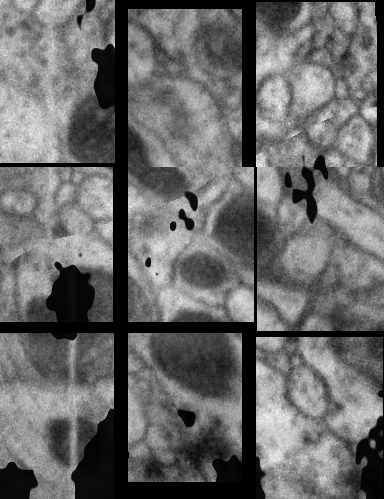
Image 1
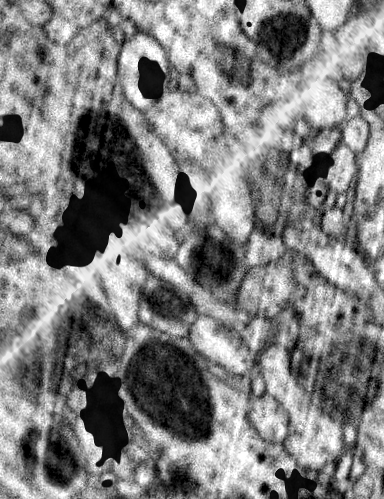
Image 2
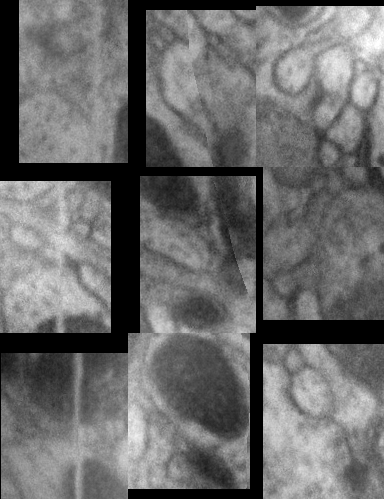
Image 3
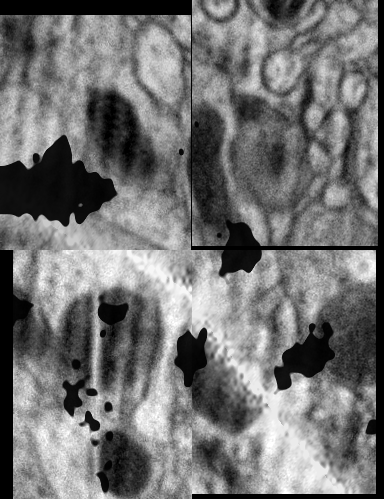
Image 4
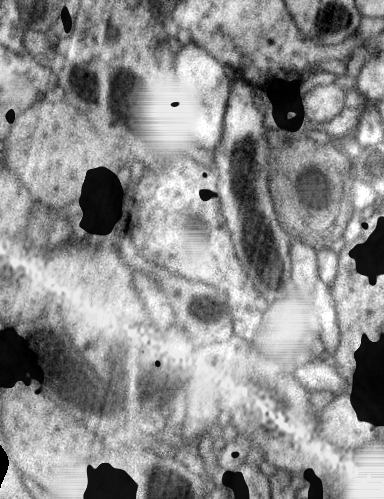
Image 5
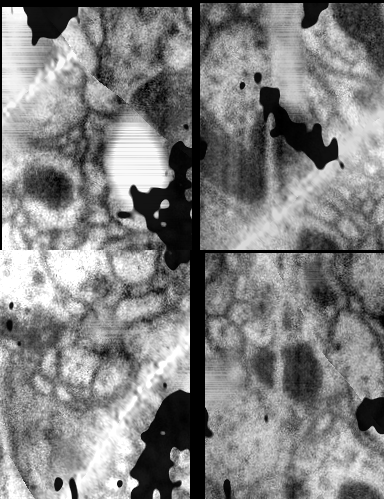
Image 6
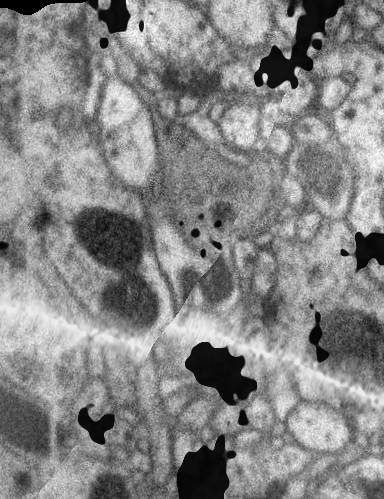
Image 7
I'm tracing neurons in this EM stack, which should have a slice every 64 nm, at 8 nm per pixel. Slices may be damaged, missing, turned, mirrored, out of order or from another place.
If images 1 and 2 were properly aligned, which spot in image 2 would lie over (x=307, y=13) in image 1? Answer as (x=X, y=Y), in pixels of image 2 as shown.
(x=312, y=45)

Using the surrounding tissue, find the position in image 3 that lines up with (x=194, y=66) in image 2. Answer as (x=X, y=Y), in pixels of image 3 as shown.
(x=226, y=30)

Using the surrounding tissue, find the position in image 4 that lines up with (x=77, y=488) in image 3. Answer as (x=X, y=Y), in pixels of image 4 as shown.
(x=95, y=458)

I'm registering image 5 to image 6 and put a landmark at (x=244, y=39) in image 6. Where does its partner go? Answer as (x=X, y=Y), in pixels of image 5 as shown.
(x=80, y=256)

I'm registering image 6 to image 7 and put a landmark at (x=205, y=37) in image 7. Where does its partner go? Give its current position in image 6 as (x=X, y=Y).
(x=44, y=279)

